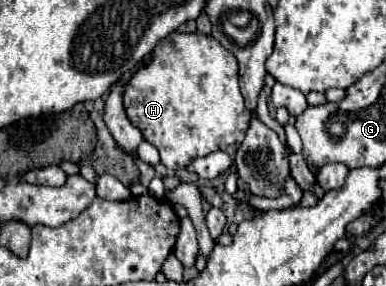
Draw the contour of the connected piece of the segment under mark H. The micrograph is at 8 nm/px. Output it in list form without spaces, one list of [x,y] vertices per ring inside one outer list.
[[[169,33],[155,47],[155,57],[147,67],[141,67],[133,79],[125,85],[123,93],[127,117],[135,127],[141,129],[145,141],[159,149],[161,163],[169,171],[187,167],[193,159],[209,155],[213,151],[225,151],[229,155],[241,145],[249,127],[249,111],[239,91],[239,73],[235,55],[229,53],[211,35],[201,33]]]

